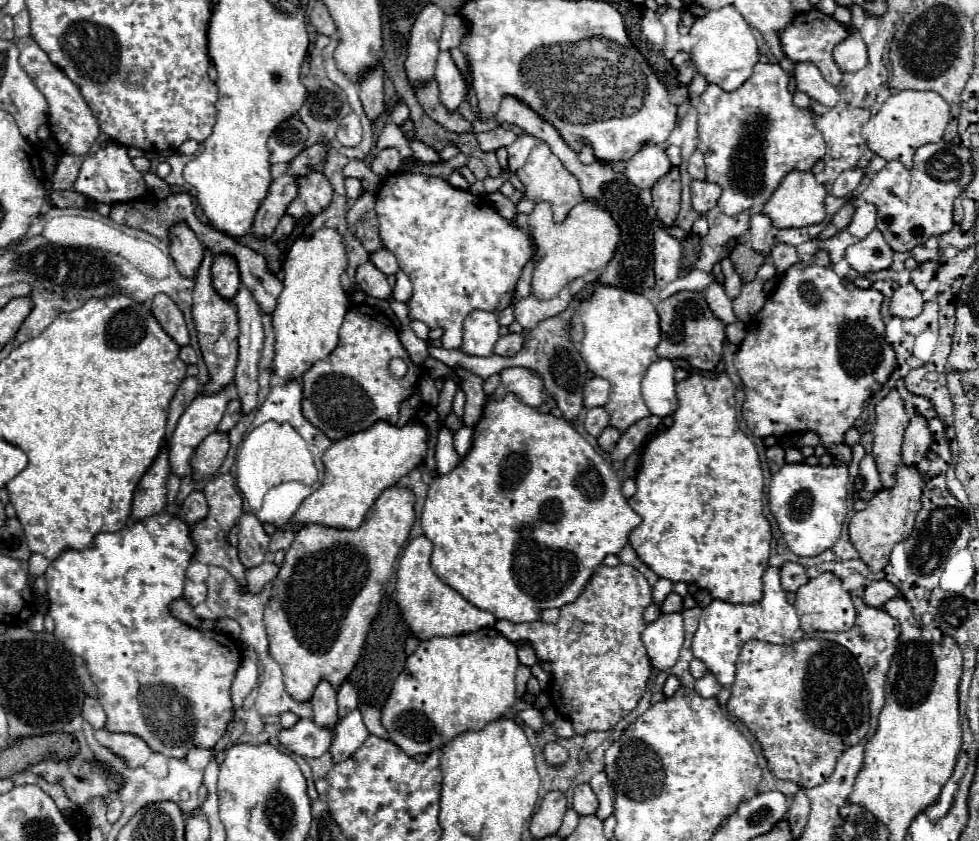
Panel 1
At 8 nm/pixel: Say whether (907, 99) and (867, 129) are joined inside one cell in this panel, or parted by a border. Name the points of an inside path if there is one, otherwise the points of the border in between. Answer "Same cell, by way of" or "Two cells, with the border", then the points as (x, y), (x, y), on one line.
Same cell, by way of (879, 121), (874, 133)

